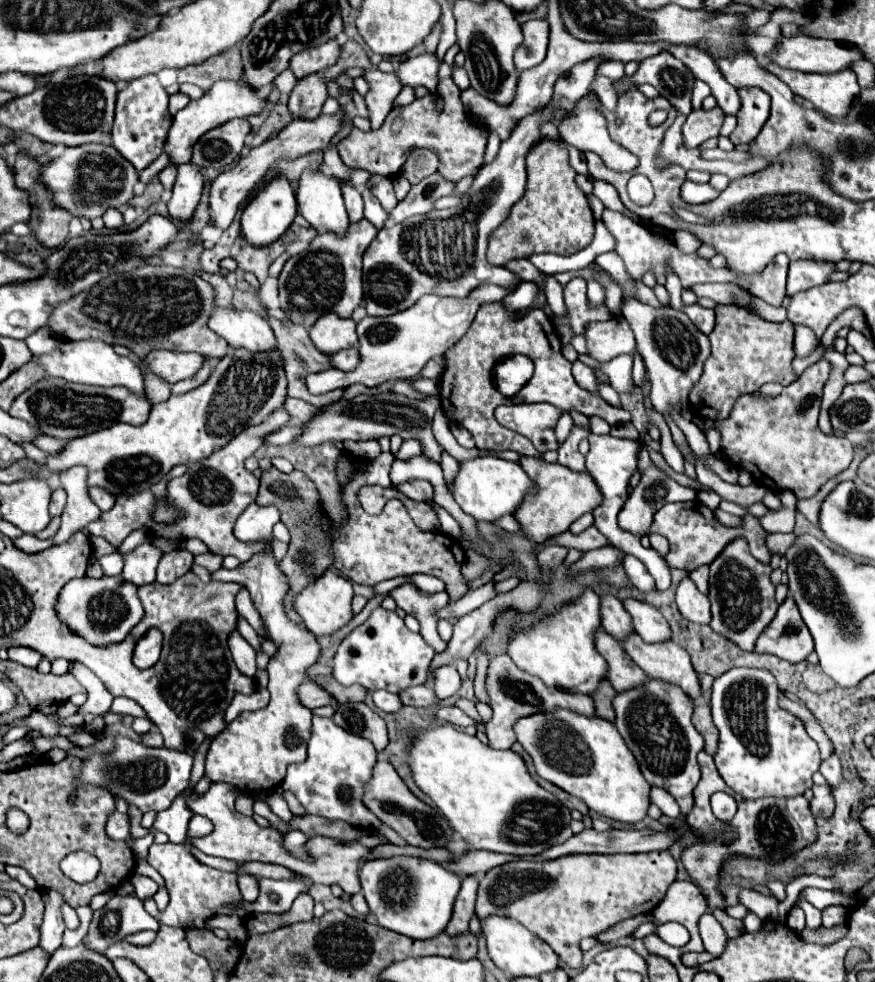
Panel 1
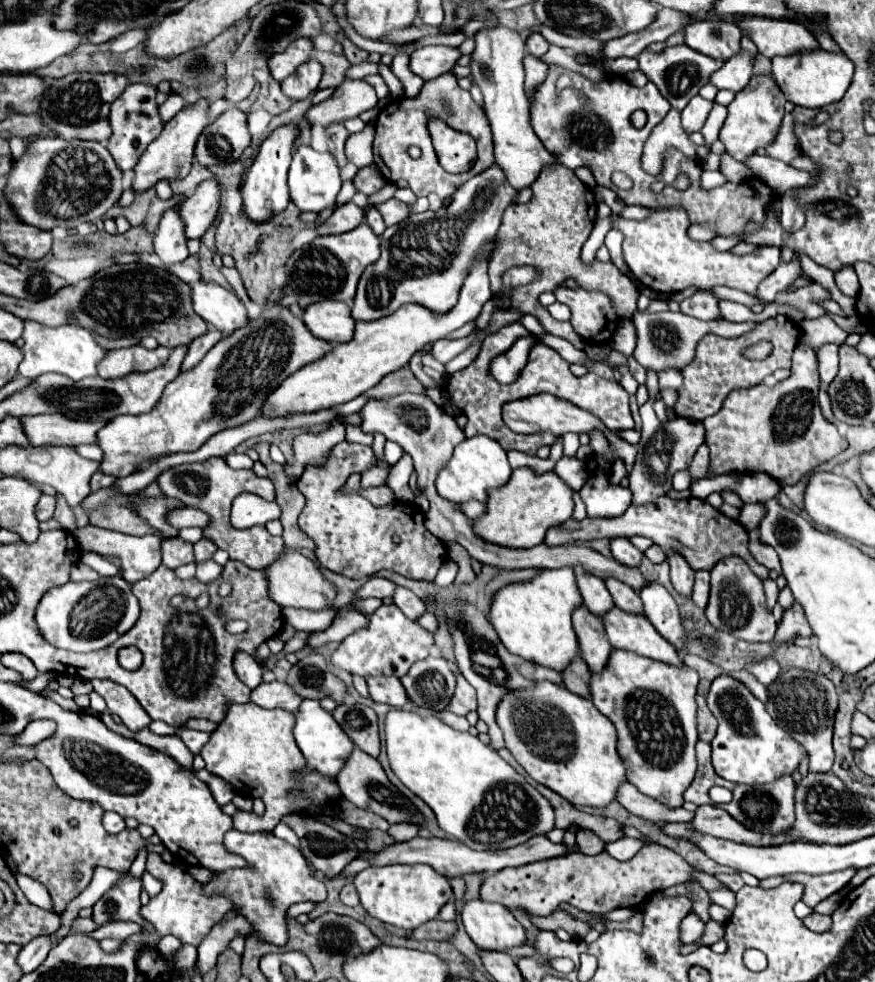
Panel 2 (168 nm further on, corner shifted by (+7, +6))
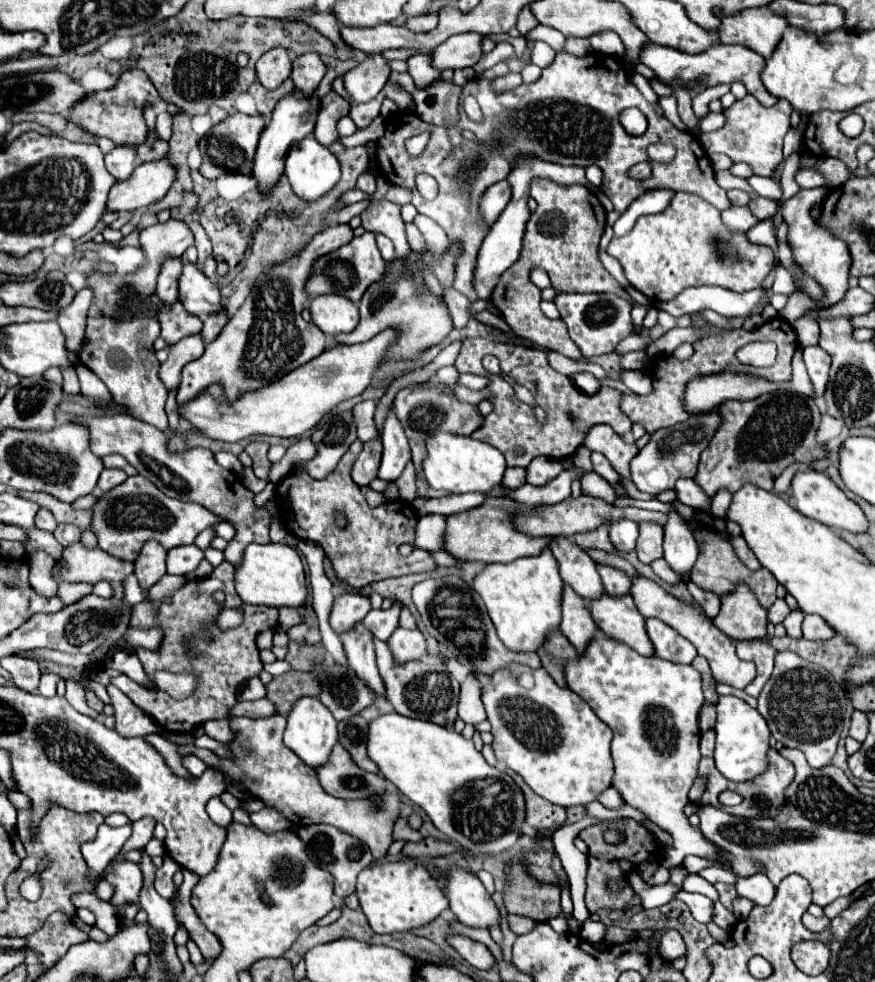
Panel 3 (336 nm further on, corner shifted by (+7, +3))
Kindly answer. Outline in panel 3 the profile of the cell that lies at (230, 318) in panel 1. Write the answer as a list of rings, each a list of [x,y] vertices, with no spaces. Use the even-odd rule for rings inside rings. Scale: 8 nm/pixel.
[[[183,259],[183,271],[179,275],[179,301],[193,315],[209,315],[223,309],[223,299],[217,285],[187,259]]]

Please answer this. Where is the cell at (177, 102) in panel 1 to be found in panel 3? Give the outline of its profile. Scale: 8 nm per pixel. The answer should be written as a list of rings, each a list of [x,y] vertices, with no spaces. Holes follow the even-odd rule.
[[[167,111],[157,115],[157,123],[155,123],[155,135],[157,135],[157,139],[163,139],[163,141],[171,139],[171,119],[173,117]]]

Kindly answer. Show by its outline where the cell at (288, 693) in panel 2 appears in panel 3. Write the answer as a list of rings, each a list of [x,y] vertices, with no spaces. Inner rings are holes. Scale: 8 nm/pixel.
[[[239,701],[231,711],[229,717],[269,717],[273,715],[273,705],[269,701]]]

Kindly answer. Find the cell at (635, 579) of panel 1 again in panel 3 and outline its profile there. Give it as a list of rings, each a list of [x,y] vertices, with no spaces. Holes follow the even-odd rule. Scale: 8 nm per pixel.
[[[631,519],[613,521],[613,525],[609,527],[609,537],[617,551],[633,551],[637,535],[639,535],[637,523]]]

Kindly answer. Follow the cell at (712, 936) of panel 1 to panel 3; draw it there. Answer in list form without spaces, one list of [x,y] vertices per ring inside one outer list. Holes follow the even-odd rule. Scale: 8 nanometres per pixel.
[[[665,931],[661,935],[661,955],[667,959],[667,961],[675,961],[679,957],[685,957],[687,955],[687,947],[685,947],[684,940],[681,939],[679,933],[673,933],[673,931]]]

